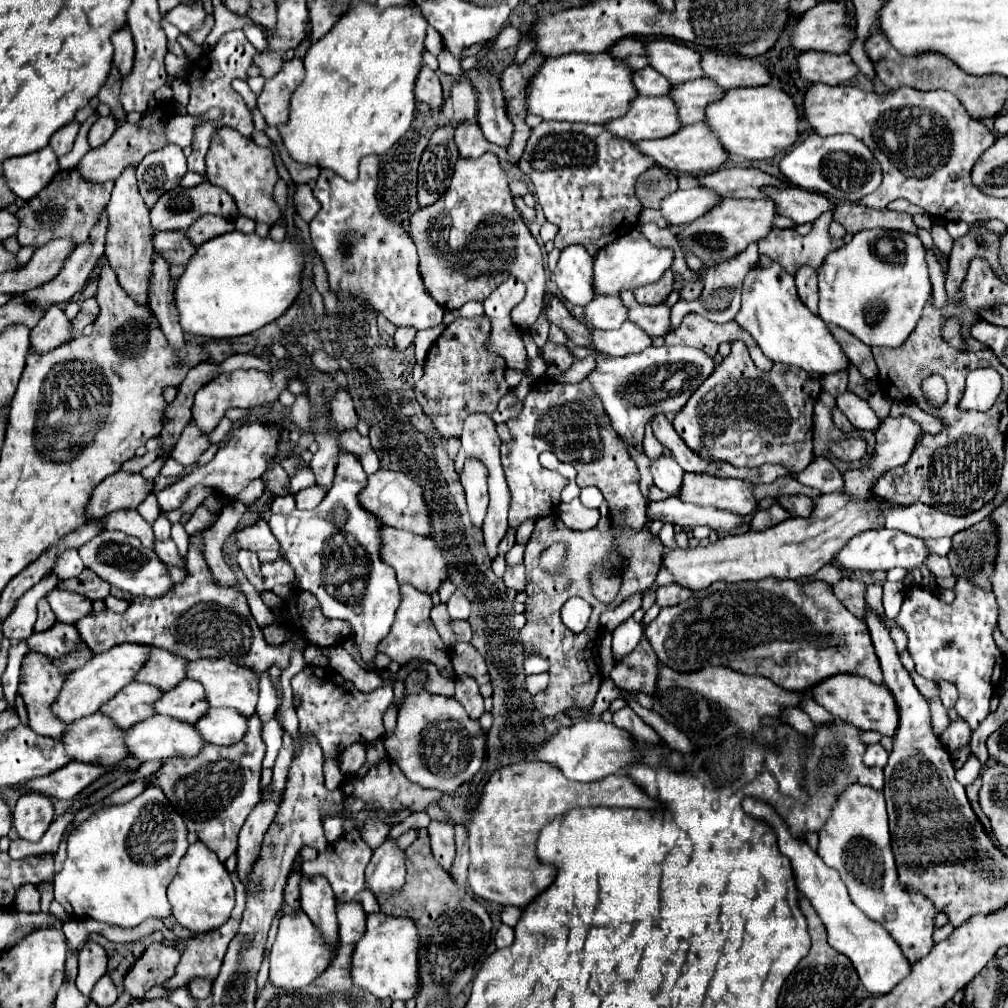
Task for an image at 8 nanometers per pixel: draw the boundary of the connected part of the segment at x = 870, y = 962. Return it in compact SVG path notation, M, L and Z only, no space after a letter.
M744 799L742 807L748 815L756 817L756 819L764 819L766 823L770 823L774 827L774 831L778 833L778 847L780 851L790 857L792 861L792 869L794 869L794 877L796 877L796 885L800 889L800 893L804 897L810 899L810 903L814 905L814 909L818 911L826 931L828 931L828 943L848 955L848 959L854 963L862 985L872 993L872 995L886 995L888 991L892 991L904 977L910 975L910 961L904 957L902 949L896 945L896 941L892 941L892 937L888 935L888 931L884 931L880 927L880 923L874 923L872 919L868 919L852 901L850 895L846 891L844 881L840 881L838 873L830 867L824 865L824 861L818 857L818 853L814 853L806 841L796 839L788 833L788 827L784 825L784 821L772 811L770 805L766 805L764 801L758 799Z

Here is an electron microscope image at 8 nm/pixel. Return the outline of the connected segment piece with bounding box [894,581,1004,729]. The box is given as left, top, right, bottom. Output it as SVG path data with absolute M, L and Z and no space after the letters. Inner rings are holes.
M956 581L956 599L944 603L934 593L914 585L902 601L894 623L908 635L908 651L916 663L916 673L934 681L950 681L958 687L956 711L976 729L988 711L994 689L1000 685L1004 655L992 639L998 623L998 601L992 591L984 591L968 581Z

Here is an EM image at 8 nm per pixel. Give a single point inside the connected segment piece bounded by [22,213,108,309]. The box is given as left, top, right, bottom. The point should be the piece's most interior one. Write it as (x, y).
(75, 271)

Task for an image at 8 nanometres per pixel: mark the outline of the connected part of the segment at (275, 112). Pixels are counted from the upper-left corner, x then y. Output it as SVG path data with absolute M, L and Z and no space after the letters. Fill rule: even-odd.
M294 57L282 63L280 73L266 81L258 95L258 109L268 125L282 125L288 119L288 97L304 79L304 59Z

